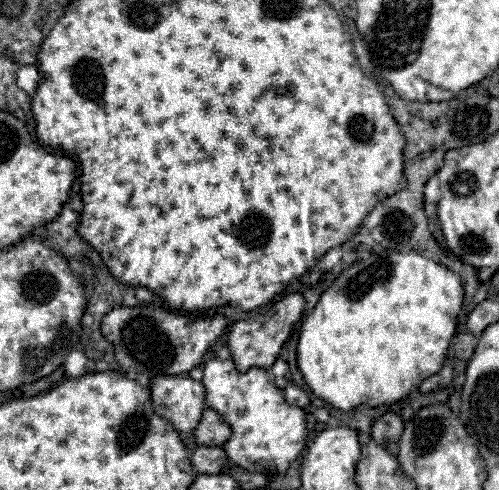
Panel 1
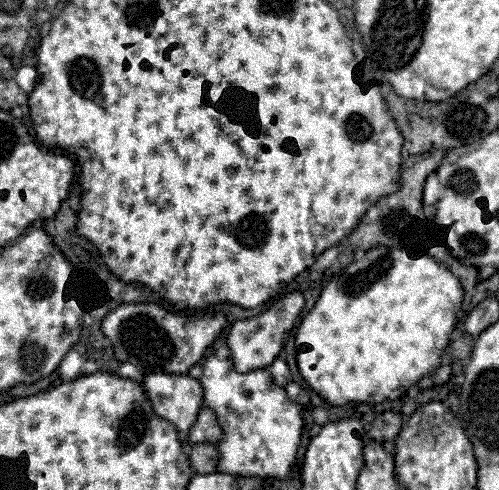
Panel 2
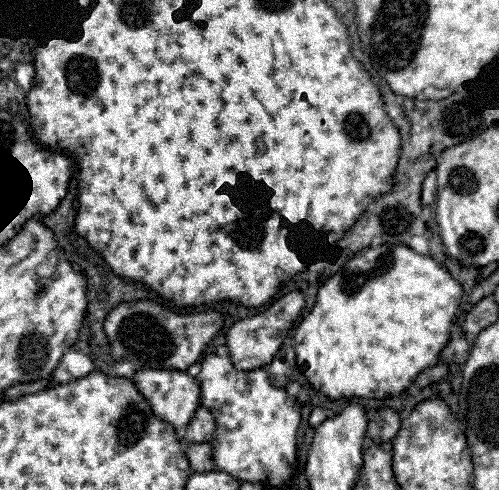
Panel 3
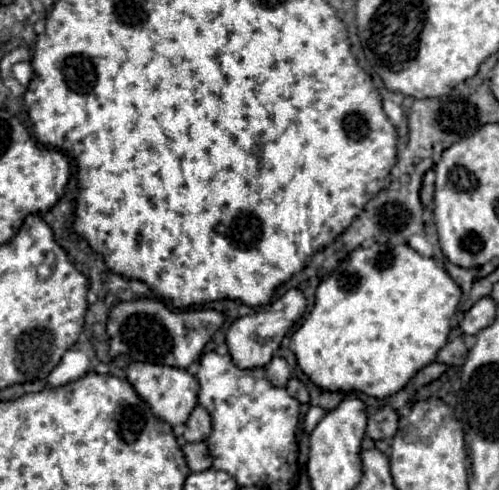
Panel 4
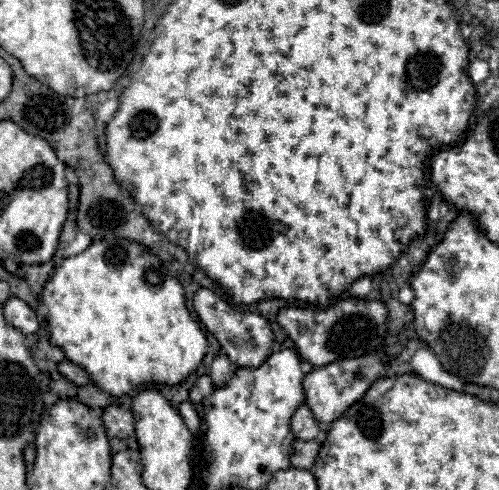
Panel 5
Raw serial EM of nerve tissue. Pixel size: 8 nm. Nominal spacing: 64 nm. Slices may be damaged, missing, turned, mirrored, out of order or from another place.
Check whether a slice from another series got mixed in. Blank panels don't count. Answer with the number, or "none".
none

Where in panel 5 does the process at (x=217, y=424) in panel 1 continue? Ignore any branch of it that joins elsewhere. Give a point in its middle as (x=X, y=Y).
(x=303, y=427)

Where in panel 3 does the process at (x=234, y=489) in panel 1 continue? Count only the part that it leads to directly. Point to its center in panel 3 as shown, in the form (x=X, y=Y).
(x=203, y=489)

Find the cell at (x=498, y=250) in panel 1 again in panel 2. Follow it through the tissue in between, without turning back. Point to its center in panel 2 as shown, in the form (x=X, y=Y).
(x=494, y=201)

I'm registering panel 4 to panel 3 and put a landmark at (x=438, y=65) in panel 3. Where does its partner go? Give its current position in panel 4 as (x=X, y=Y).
(x=438, y=65)

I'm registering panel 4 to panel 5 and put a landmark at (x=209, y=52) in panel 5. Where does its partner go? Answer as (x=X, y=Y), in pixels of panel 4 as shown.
(x=289, y=52)

